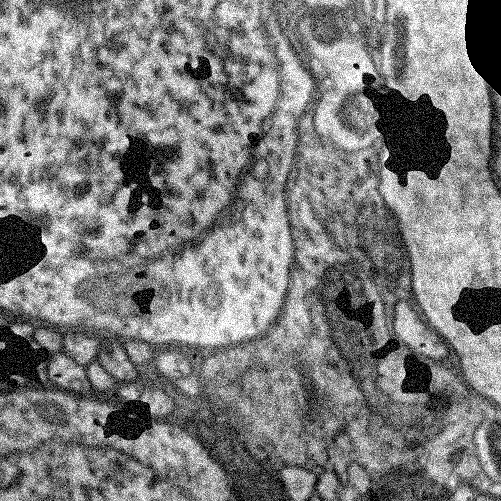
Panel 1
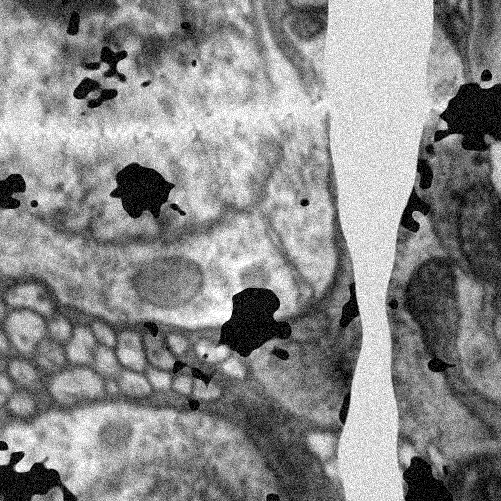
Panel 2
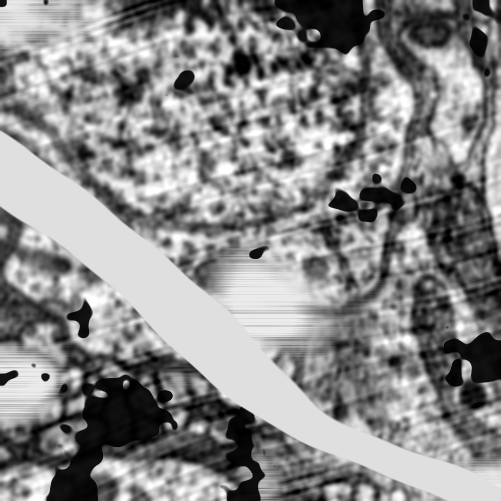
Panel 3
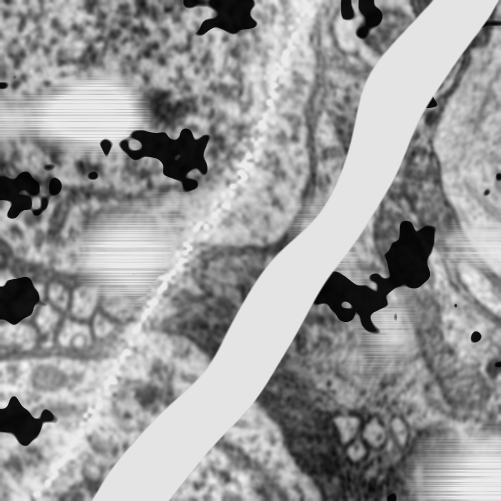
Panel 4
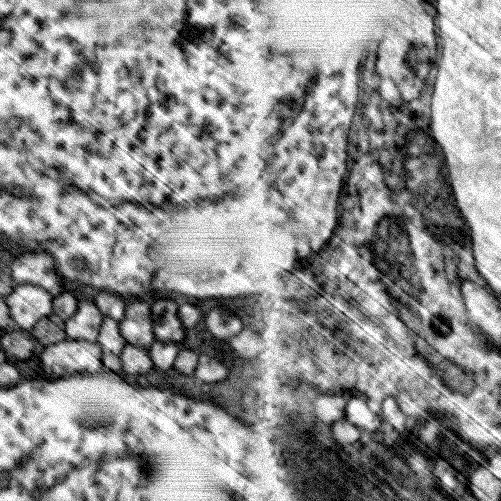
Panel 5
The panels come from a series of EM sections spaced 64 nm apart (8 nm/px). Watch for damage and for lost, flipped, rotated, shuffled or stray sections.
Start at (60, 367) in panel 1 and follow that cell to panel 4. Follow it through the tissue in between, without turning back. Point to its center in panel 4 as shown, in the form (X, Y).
(68, 330)

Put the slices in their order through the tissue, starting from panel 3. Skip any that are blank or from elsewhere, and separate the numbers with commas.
3, 5, 2, 4, 1

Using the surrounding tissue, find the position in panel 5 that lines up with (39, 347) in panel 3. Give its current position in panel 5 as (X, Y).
(32, 279)

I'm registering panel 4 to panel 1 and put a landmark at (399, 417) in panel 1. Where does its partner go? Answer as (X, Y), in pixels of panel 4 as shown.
(451, 377)

